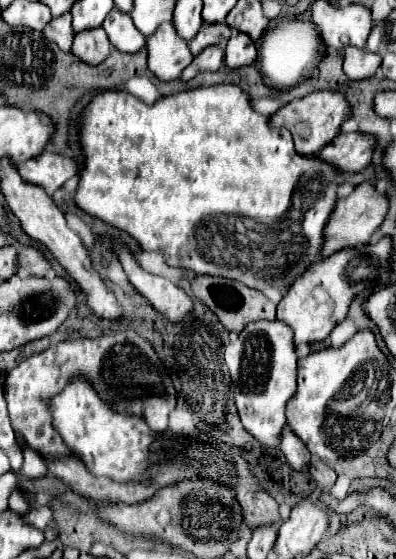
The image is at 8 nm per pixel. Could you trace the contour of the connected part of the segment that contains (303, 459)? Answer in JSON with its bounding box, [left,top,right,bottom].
[279,426,311,470]

